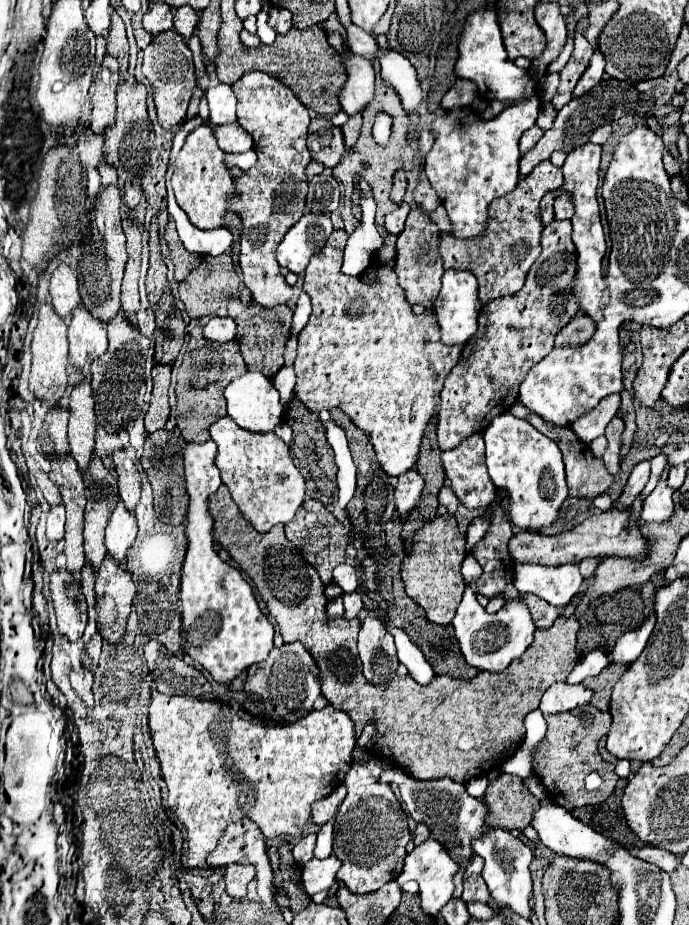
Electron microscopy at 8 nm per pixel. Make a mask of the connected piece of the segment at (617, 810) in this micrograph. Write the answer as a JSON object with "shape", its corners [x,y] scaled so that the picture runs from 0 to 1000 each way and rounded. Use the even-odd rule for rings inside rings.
{"shape":[[[901,842],[896,846],[896,853],[893,853],[887,864],[881,864],[872,870],[832,875],[829,881],[835,885],[846,888],[849,892],[855,892],[861,898],[866,898],[866,901],[872,901],[872,903],[907,914],[907,916],[927,916],[936,911],[927,909],[916,901],[916,896],[910,896],[910,888],[907,888],[904,877],[901,877],[901,859],[904,859],[907,849],[910,849],[910,842]],[[922,911],[927,911],[927,914],[922,914]]]}

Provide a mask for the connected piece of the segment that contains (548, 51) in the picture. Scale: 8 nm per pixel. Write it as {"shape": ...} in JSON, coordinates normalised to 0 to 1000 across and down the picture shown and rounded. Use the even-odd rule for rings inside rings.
{"shape":[[[779,3],[776,23],[794,40],[791,55],[779,64],[774,64],[774,68],[768,72],[768,83],[774,88],[782,88],[791,81],[794,70],[811,62],[811,57],[820,49],[823,25],[820,25],[820,18],[811,14],[811,3]]]}

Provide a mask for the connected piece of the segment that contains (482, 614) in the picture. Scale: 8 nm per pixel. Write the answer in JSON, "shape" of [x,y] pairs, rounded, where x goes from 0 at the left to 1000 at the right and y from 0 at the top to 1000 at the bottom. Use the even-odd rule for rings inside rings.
{"shape":[[[681,635],[675,637],[657,676],[660,671],[666,671],[666,686],[678,686],[678,697],[687,697],[678,699],[678,704],[687,704],[687,721],[698,721],[707,725],[730,725],[745,712],[756,710],[765,704],[765,699],[774,695],[774,684],[779,682],[762,650],[745,648],[742,652],[730,654],[718,665],[707,665],[707,661],[692,652],[692,643]]]}

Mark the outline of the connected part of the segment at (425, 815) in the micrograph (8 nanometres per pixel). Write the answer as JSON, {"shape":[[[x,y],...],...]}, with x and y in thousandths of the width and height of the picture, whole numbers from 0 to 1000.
{"shape":[[[559,831],[554,832],[550,841],[553,846],[575,846],[582,855],[582,870],[588,875],[588,879],[602,885],[605,890],[617,890],[626,898],[626,903],[646,914],[646,918],[652,920],[652,924],[669,935],[666,944],[660,946],[660,962],[657,971],[666,972],[672,963],[672,939],[681,933],[681,929],[687,926],[687,918],[684,918],[684,907],[698,905],[701,903],[701,883],[707,881],[704,870],[687,862],[681,862],[675,857],[675,849],[663,846],[652,840],[640,840],[640,842],[626,842],[626,844],[608,844],[594,840],[591,836],[585,836],[582,831]]]}

